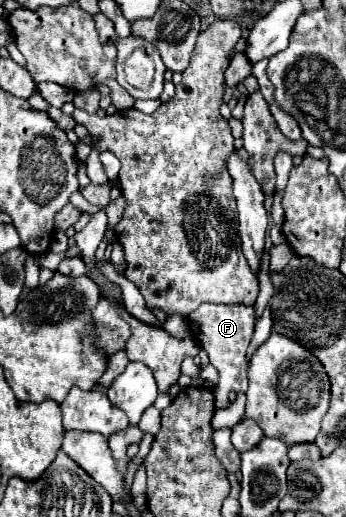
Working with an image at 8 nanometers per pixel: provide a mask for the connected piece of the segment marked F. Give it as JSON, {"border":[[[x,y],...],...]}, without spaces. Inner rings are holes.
{"border":[[[201,305],[189,315],[189,331],[191,337],[201,345],[201,349],[209,355],[211,365],[219,371],[219,383],[215,387],[215,407],[225,409],[229,403],[229,393],[247,391],[247,345],[251,341],[255,327],[253,307],[245,305]]]}

